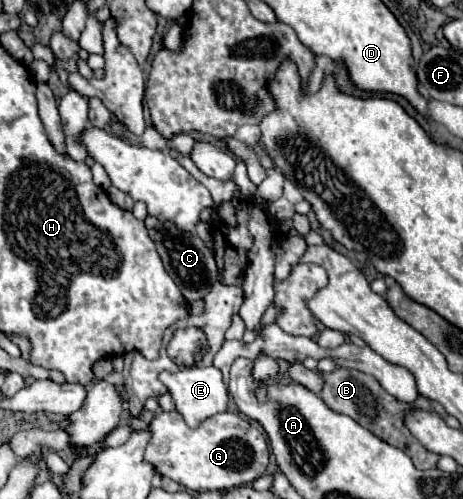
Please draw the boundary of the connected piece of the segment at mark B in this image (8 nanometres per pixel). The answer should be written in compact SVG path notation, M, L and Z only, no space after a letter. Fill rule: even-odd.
M339 368L335 372L321 374L321 376L325 380L321 400L333 412L339 412L339 414L353 418L357 424L361 424L363 428L373 432L377 438L403 450L407 456L411 456L415 466L419 466L421 470L429 470L429 468L437 466L439 456L423 450L423 446L419 446L419 440L411 438L411 434L407 434L407 428L403 426L403 422L399 422L399 410L407 410L407 404L401 404L397 398L387 394L375 378L371 378L369 374L363 374L359 370L351 370L351 368Z

